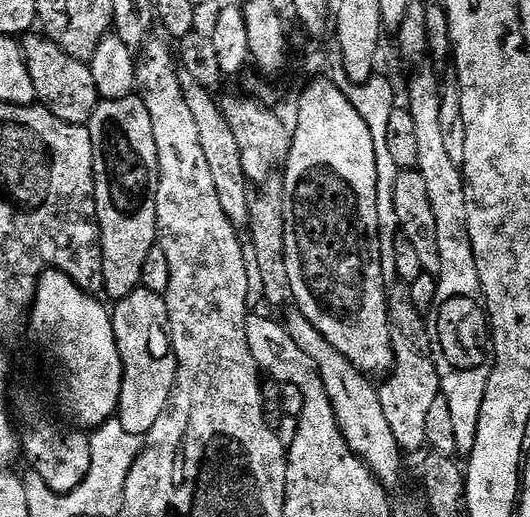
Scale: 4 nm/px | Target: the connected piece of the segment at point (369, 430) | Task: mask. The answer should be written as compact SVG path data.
M292 310L288 317L283 317L282 323L290 338L294 338L298 350L302 350L306 358L310 358L322 378L326 398L330 398L334 418L352 453L375 474L385 489L393 490L392 488L398 487L400 475L404 472L404 456L398 439L394 438L394 433L390 430L385 411L382 410L379 387L375 383L372 385L365 373L359 372L350 361L342 358L342 354L338 354L338 350L334 350L334 346L330 346L330 342L326 342L326 338L322 338L318 330L314 330L314 324L306 318L306 314Z

